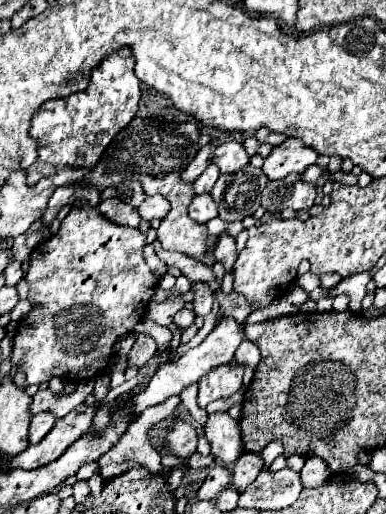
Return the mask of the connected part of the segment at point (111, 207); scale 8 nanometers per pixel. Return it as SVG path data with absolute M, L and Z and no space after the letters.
M109 198L109 200L103 200L99 204L99 210L101 214L105 214L111 222L115 224L121 224L121 226L139 226L139 212L137 208L129 206L129 204L123 204L119 198Z

